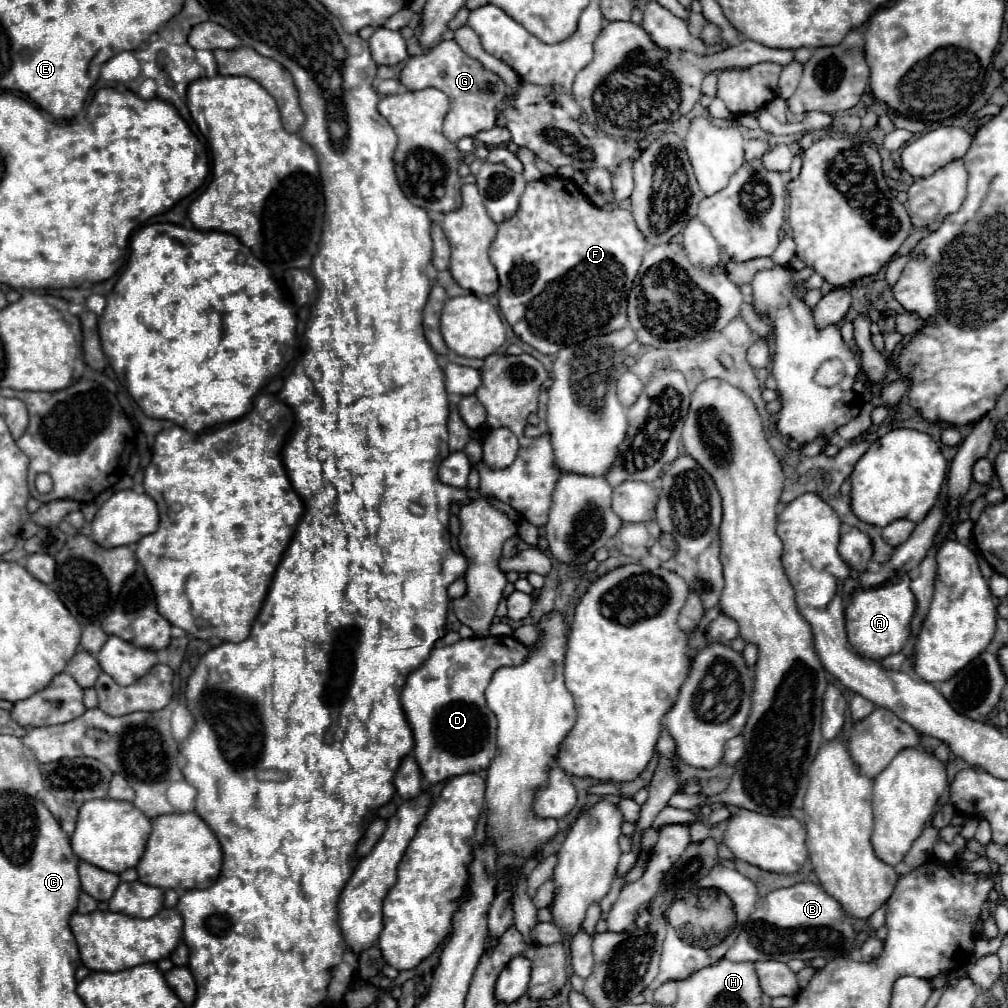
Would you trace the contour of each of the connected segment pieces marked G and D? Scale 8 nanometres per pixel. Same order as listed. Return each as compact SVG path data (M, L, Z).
M443 40L427 54L409 58L405 68L401 70L399 80L407 90L431 86L431 88L439 88L449 96L451 108L445 116L443 136L447 136L447 140L451 142L457 142L463 136L475 136L481 130L491 130L497 120L497 104L509 92L509 88L497 74L487 72L477 60L469 58L455 40Z
M485 636L485 638L467 638L459 640L451 646L433 648L429 660L409 674L407 684L403 688L401 704L407 716L407 722L413 730L415 748L413 756L423 772L423 778L429 784L437 784L451 776L467 774L467 772L481 772L489 766L491 758L495 756L495 732L497 720L489 712L485 704L485 688L493 676L493 672L501 666L517 666L527 658L527 648L513 636Z

